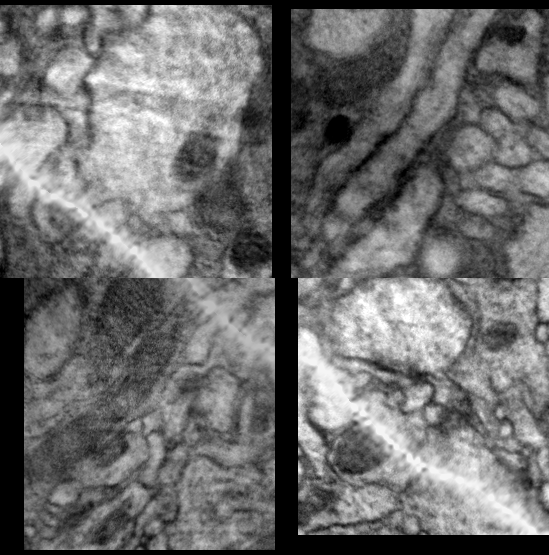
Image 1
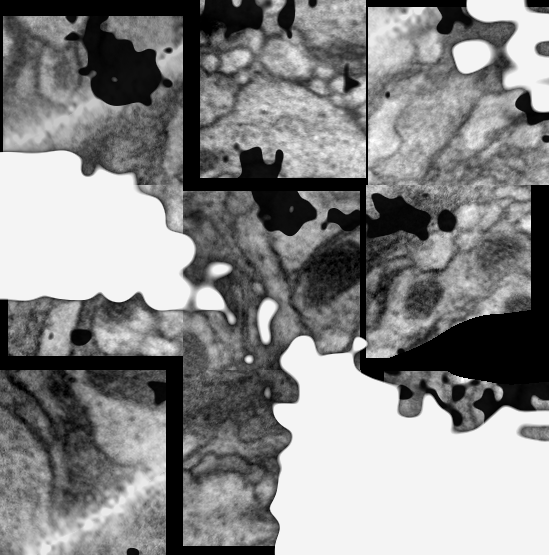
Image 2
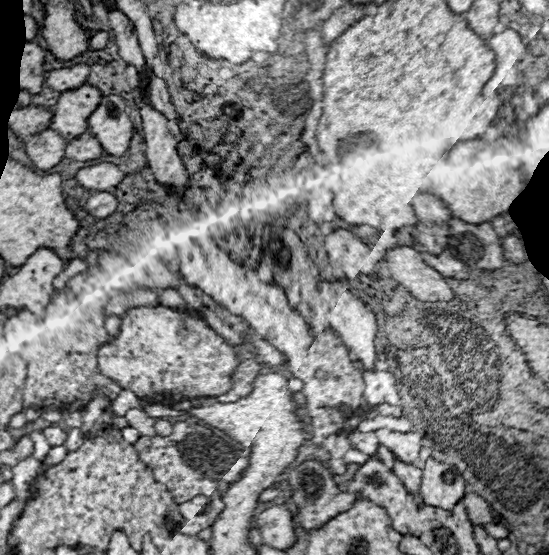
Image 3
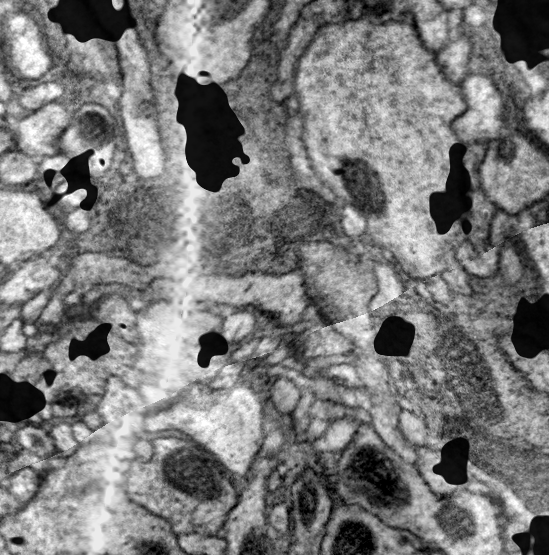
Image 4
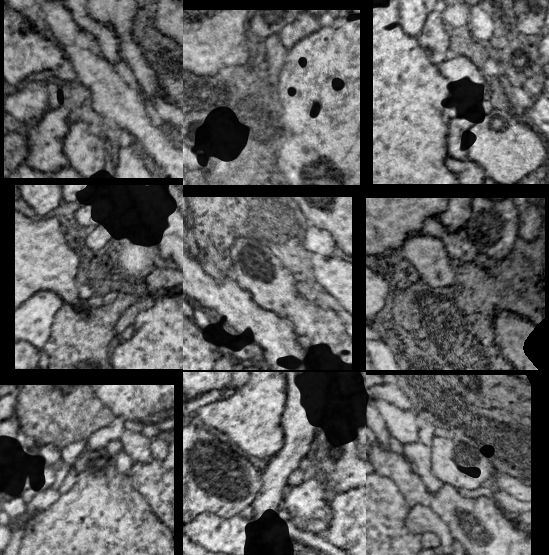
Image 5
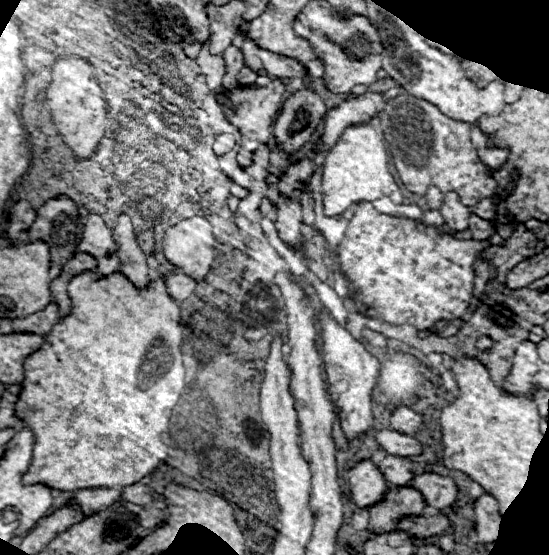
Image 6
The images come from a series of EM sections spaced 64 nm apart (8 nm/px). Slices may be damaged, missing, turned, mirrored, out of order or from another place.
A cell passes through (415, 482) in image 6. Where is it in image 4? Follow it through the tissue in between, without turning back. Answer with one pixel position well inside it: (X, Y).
(15, 169)

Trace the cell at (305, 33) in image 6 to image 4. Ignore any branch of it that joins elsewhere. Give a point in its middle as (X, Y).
(278, 518)

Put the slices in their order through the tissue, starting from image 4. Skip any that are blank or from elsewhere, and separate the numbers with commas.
4, 2, 3, 5, 1, 6

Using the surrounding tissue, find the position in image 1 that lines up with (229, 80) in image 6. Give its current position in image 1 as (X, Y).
(177, 412)

